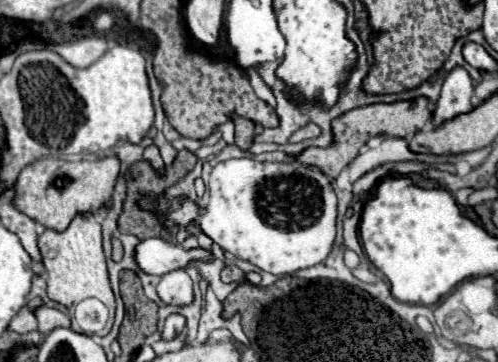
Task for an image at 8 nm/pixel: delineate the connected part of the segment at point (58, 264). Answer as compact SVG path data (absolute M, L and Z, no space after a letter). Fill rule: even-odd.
M79 213L75 219L69 223L65 231L53 231L45 229L39 235L39 251L43 265L47 269L47 295L65 305L69 311L73 311L75 303L95 297L103 301L109 309L109 321L107 327L99 335L107 335L107 331L113 327L113 315L115 315L115 297L109 285L109 275L107 275L107 265L105 265L105 255L101 247L101 225L99 219L93 213Z

